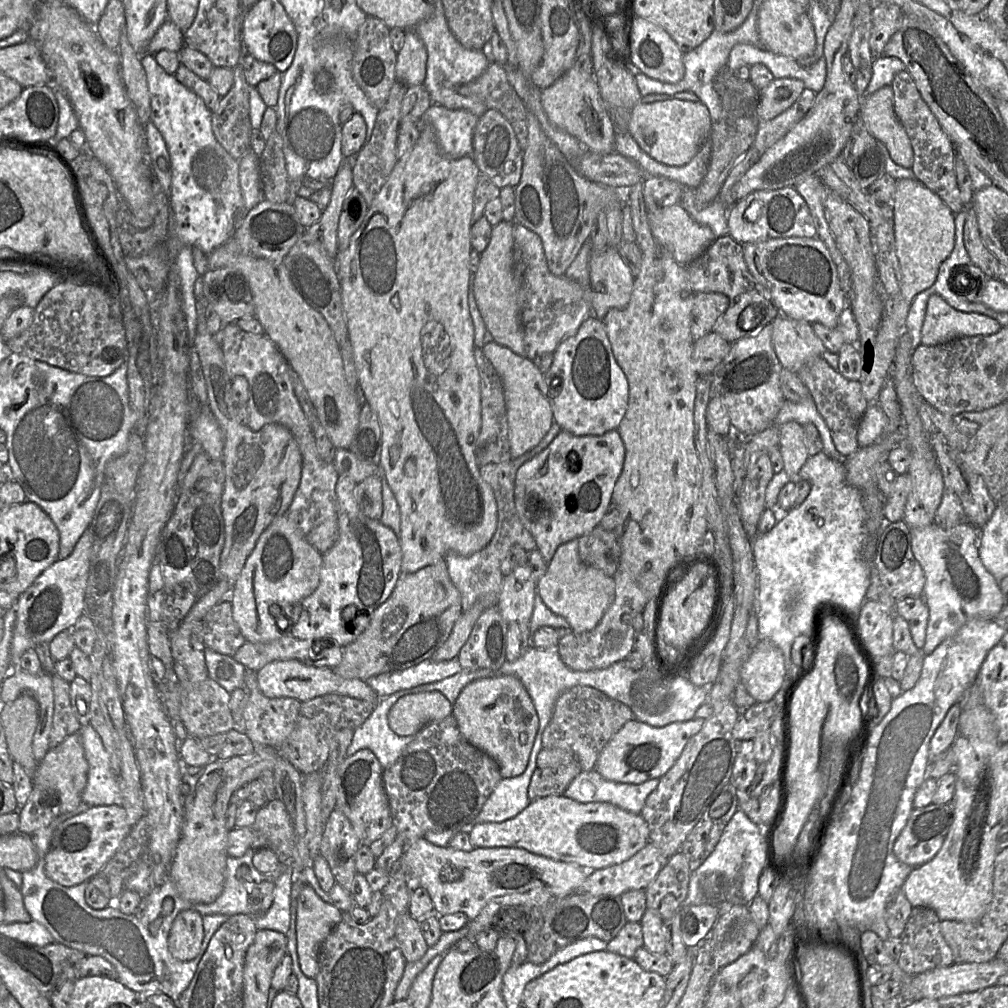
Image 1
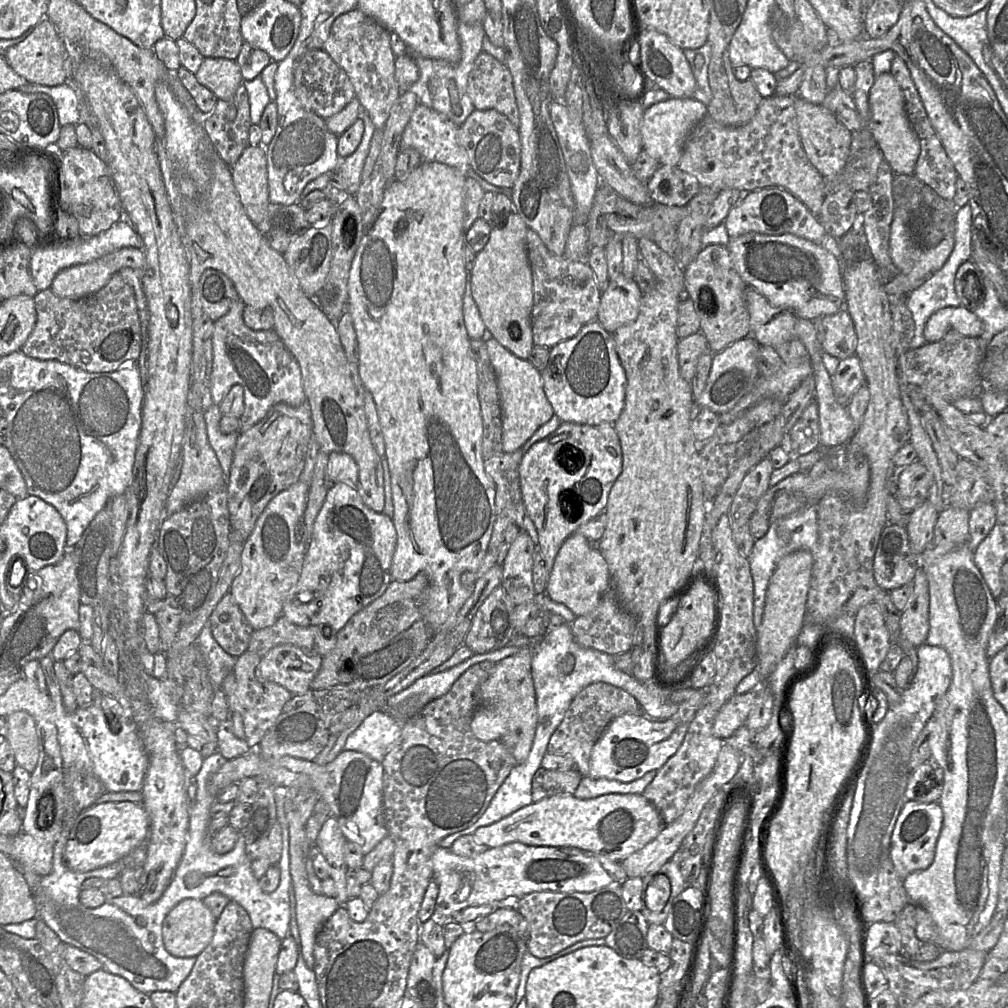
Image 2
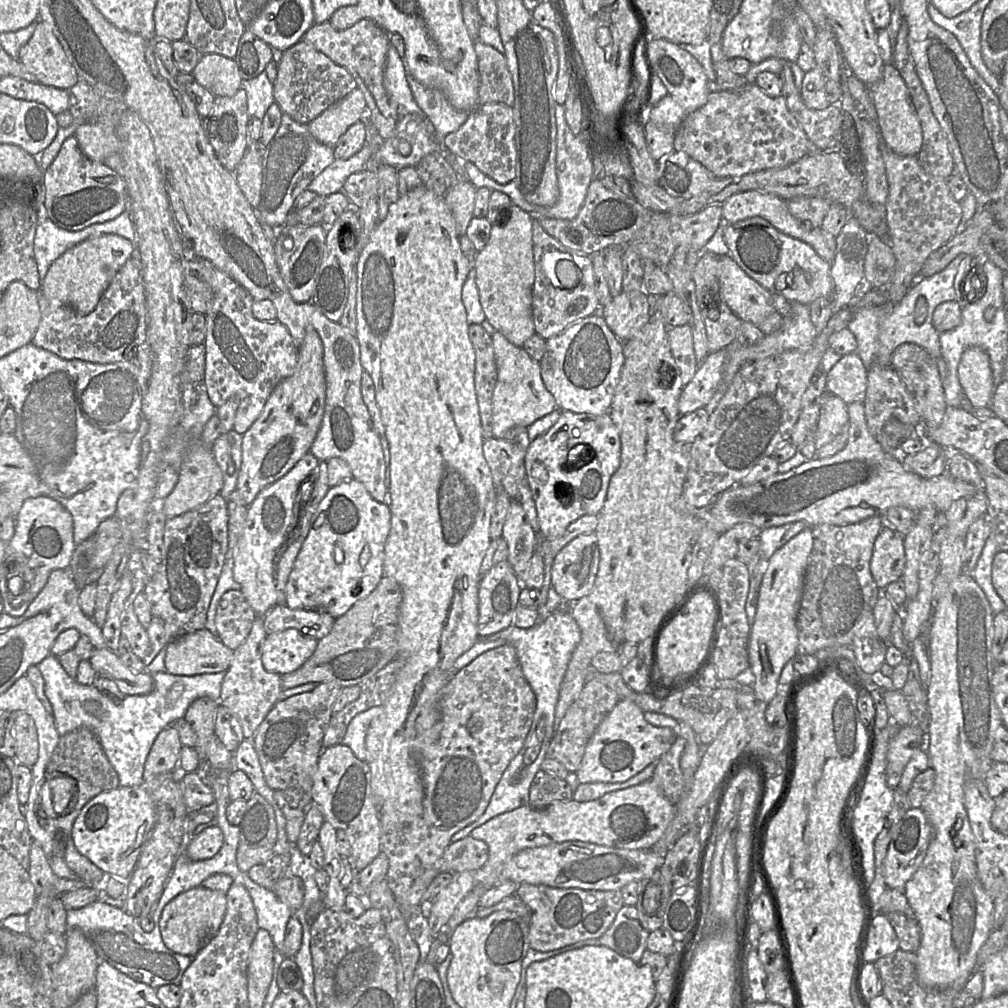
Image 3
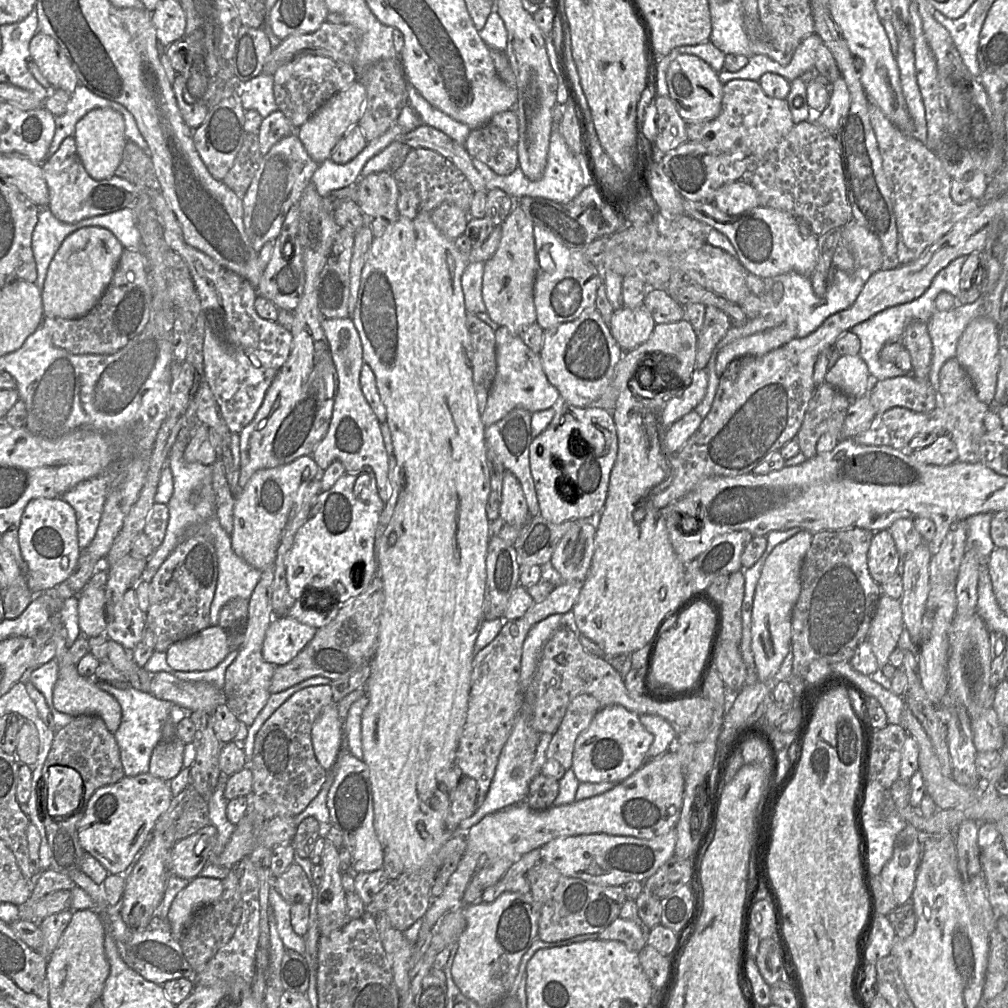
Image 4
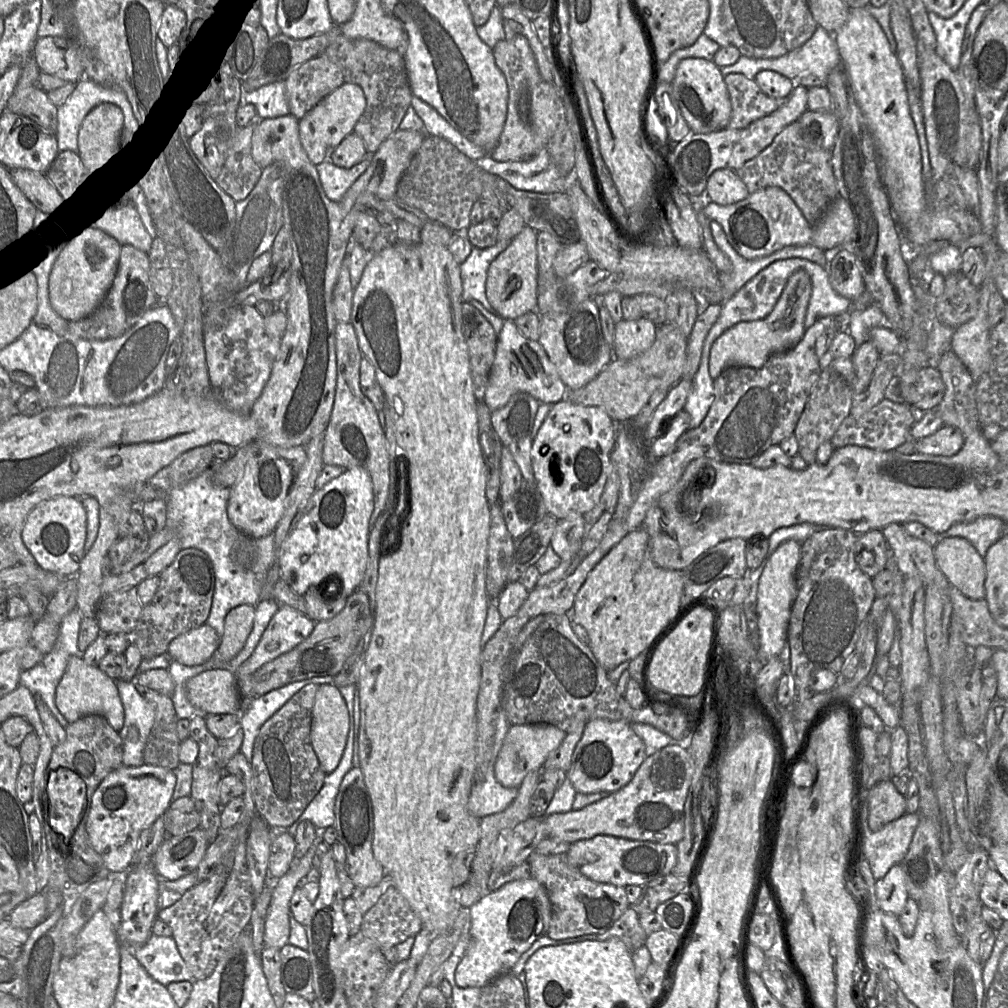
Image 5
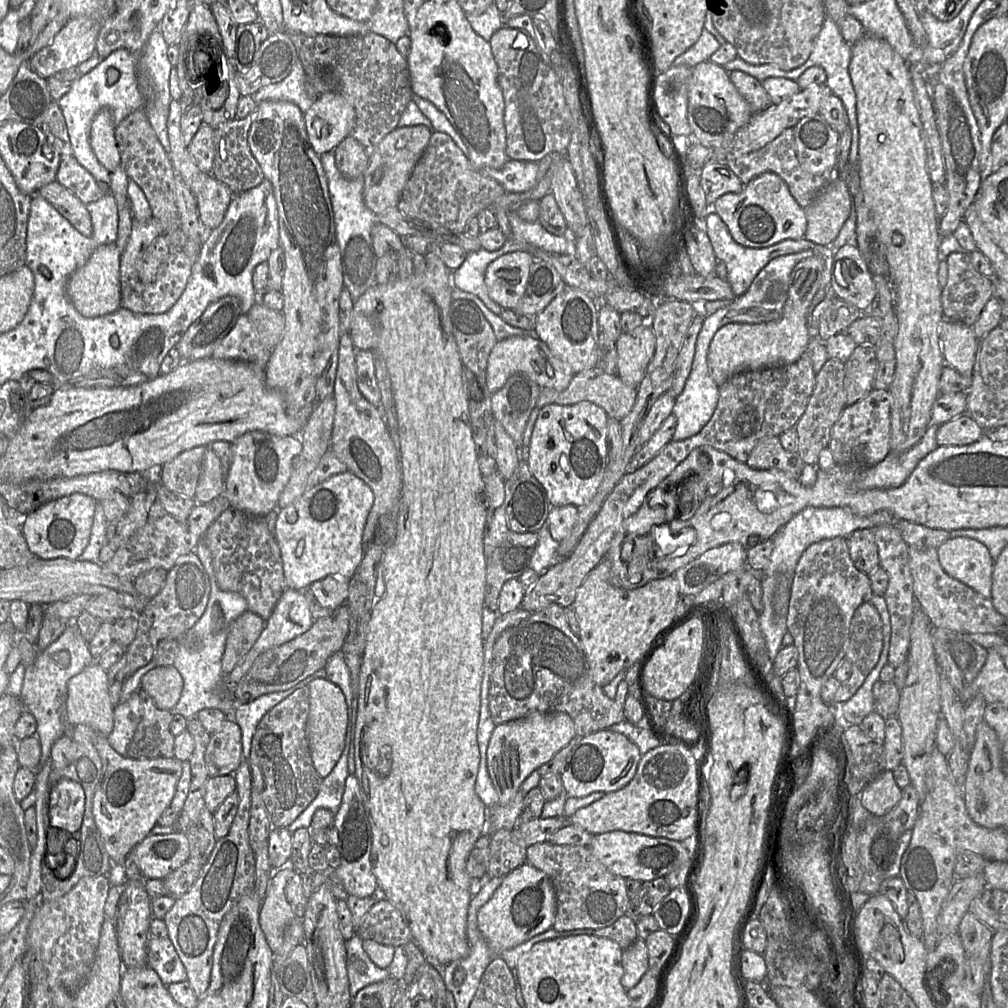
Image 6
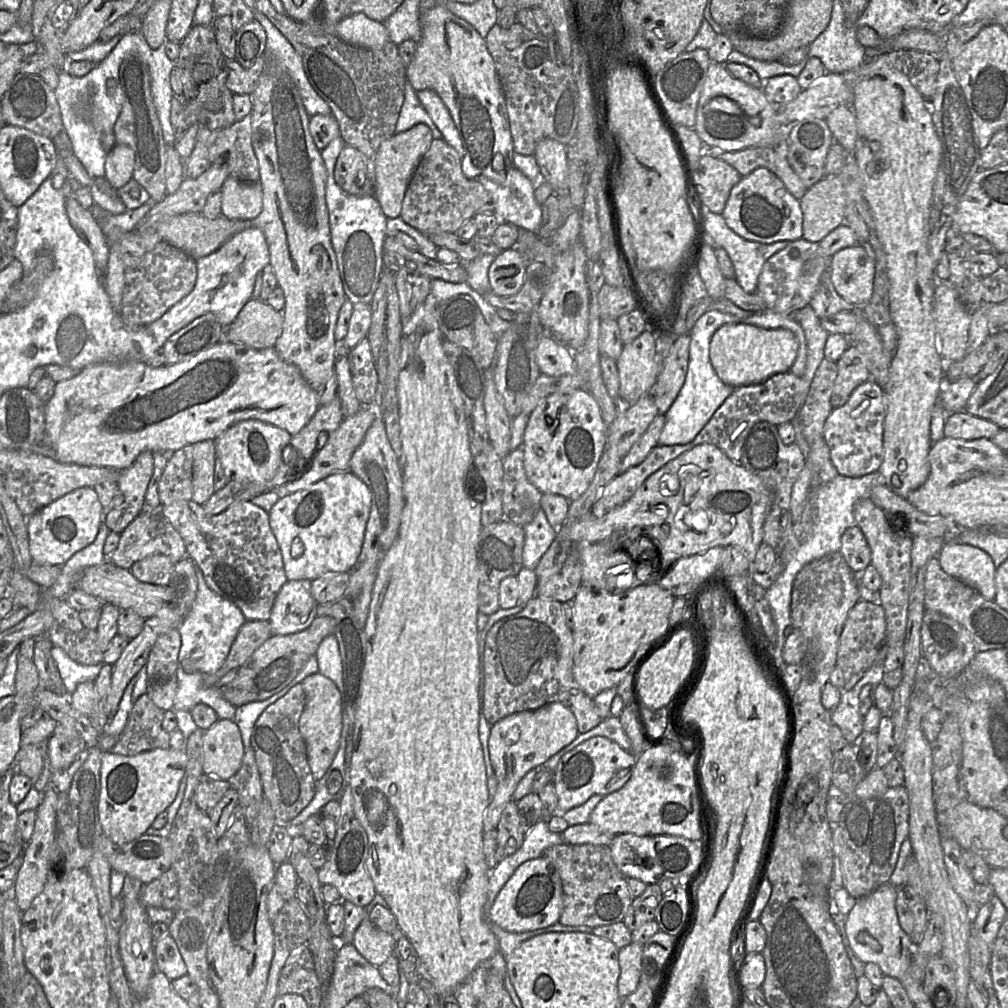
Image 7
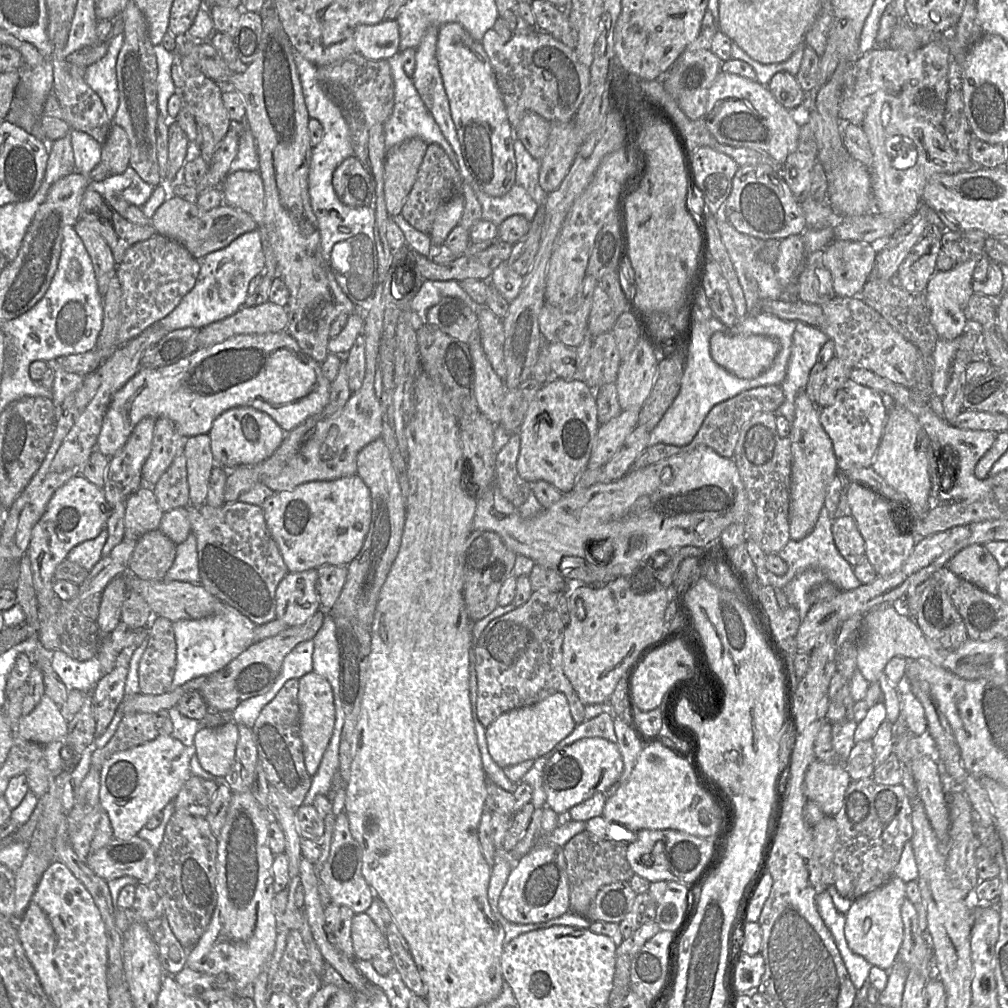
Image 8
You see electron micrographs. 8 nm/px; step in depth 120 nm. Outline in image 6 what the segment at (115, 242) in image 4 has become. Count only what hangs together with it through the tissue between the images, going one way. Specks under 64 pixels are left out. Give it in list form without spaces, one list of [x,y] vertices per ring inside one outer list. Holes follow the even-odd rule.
[[[115,243],[101,245],[68,279],[66,293],[76,310],[86,318],[110,314],[121,307],[119,265],[122,252]]]

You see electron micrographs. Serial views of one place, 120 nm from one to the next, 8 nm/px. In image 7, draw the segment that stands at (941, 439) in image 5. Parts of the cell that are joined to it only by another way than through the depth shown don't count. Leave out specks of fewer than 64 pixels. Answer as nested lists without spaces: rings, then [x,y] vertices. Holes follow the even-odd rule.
[[[959,410],[947,415],[944,436],[964,440],[992,439],[999,429],[1000,427],[990,420]]]

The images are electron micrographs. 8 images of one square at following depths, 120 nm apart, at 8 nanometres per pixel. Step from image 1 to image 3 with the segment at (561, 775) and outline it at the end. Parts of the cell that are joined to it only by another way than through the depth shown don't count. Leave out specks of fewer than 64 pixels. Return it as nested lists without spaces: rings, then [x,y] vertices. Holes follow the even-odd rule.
[[[539,770],[530,786],[529,805],[544,808],[555,801],[571,800],[574,791],[565,779]]]

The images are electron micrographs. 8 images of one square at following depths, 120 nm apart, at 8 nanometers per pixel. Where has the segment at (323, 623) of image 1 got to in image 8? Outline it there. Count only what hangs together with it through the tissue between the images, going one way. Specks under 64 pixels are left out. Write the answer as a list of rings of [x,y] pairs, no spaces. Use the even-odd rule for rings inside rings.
[[[357,474],[335,480],[310,481],[290,491],[275,492],[261,508],[284,563],[288,571],[293,573],[318,569],[323,565],[347,566],[364,544],[372,514],[370,490]]]

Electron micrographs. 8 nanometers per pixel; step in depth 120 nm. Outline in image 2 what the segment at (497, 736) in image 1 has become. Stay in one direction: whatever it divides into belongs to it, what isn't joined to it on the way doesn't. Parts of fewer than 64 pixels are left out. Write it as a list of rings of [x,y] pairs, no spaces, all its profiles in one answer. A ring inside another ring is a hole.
[[[520,649],[496,663],[476,692],[471,731],[480,741],[500,741],[511,749],[517,764],[526,761],[537,727],[536,697],[531,677],[533,649]]]

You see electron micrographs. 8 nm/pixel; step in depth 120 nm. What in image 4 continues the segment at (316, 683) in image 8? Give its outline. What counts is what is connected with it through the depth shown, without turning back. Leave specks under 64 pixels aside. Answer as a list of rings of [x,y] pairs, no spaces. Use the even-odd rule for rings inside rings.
[[[336,703],[323,708],[311,731],[314,754],[325,771],[330,771],[339,756],[343,739],[343,722]]]

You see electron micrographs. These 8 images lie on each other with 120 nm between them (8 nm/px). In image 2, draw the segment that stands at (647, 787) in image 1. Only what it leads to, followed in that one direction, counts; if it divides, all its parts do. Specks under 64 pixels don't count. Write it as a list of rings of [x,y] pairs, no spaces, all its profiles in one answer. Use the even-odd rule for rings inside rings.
[[[651,770],[632,782],[583,776],[573,796],[577,799],[592,799],[607,794],[642,794],[645,788],[653,781],[656,773],[657,771]]]

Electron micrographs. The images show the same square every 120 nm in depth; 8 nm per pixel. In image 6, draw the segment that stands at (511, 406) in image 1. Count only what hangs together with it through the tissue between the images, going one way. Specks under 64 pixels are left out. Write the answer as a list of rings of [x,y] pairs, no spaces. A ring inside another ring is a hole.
[[[510,336],[497,341],[487,362],[486,386],[489,392],[493,394],[500,390],[506,381],[517,372],[525,373],[540,388],[552,388],[557,391],[565,390],[574,376],[569,365],[556,357],[538,337]]]

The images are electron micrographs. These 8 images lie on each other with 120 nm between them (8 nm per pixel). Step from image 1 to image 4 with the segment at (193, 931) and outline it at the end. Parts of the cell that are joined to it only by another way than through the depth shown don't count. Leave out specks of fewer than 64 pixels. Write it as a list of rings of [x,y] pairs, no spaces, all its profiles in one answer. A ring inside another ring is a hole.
[[[197,876],[174,898],[167,914],[172,937],[179,942],[193,915],[216,902],[223,892],[222,880]]]

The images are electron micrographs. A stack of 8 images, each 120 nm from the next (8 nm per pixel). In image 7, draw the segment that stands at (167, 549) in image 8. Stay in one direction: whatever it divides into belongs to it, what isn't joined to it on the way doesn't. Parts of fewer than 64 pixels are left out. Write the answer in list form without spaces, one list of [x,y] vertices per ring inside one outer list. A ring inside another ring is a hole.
[[[155,554],[135,562],[129,569],[141,582],[155,585],[169,585],[174,564],[163,554]]]

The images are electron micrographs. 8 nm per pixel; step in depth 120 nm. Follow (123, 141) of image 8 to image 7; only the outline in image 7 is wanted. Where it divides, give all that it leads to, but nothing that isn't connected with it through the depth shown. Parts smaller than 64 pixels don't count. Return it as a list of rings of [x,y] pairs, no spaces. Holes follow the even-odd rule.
[[[116,144],[107,154],[105,161],[105,178],[115,188],[123,187],[133,178],[135,155],[124,144]]]

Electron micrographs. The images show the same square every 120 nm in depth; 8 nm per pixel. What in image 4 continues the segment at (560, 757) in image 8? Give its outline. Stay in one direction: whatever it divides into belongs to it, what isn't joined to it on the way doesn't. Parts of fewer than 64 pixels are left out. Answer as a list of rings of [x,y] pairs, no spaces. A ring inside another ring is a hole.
[[[621,705],[602,707],[589,727],[576,740],[572,770],[581,783],[622,782],[645,764],[645,758],[652,743],[653,735],[645,729],[638,714]]]

